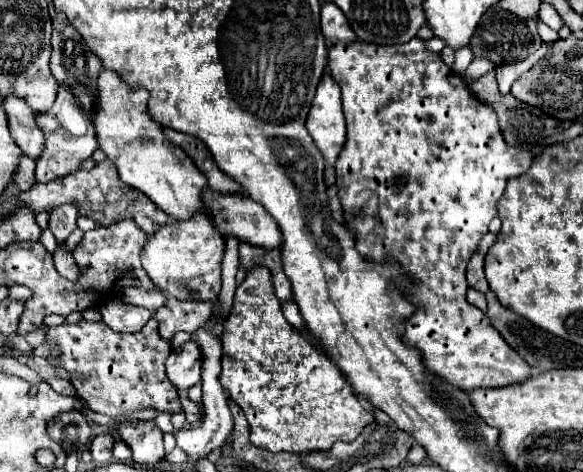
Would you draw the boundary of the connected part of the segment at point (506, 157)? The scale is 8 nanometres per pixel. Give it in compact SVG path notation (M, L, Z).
M414 38L412 42L406 42L404 46L368 46L366 42L352 42L352 44L336 44L330 46L328 50L328 64L326 64L328 72L332 74L332 78L340 84L342 88L342 106L344 106L344 116L346 116L346 144L336 160L336 186L338 186L338 198L342 202L342 214L344 214L344 226L354 234L356 240L356 250L360 254L364 254L366 260L372 260L376 264L388 264L388 262L396 262L402 268L402 274L408 278L396 278L390 282L390 288L396 288L400 292L404 292L412 304L416 304L416 312L404 320L404 336L402 342L410 348L416 348L422 356L422 364L426 366L428 372L440 376L444 382L458 386L460 390L474 390L474 388L498 388L498 386L508 386L508 384L516 384L522 382L530 376L528 366L524 366L524 360L516 354L516 350L512 350L504 338L500 338L500 334L496 334L496 328L488 322L486 314L482 310L478 310L476 306L466 302L466 266L468 260L472 256L472 252L476 250L478 242L482 240L482 236L488 232L488 224L490 220L498 214L496 212L496 204L500 200L500 196L504 194L506 182L508 178L516 178L520 174L526 174L526 170L532 164L532 154L520 148L512 148L504 142L500 128L498 128L498 118L492 106L480 102L478 98L472 96L472 92L468 90L466 82L452 70L448 68L438 54L430 52L424 48L424 40Z

